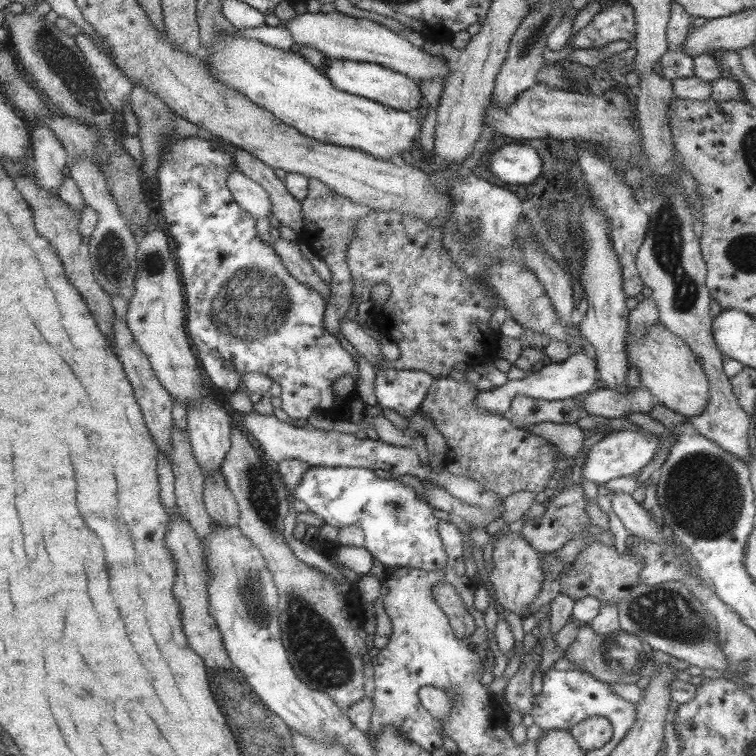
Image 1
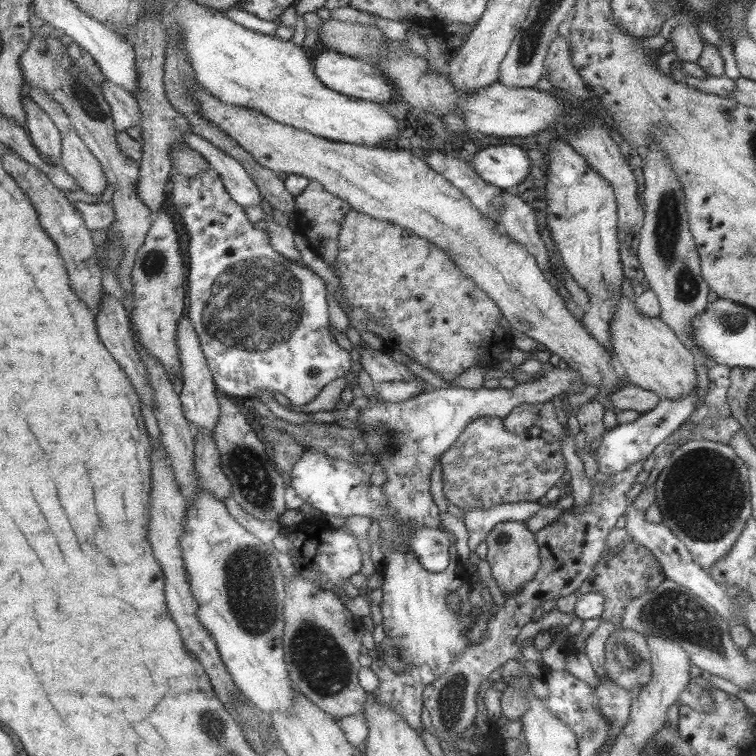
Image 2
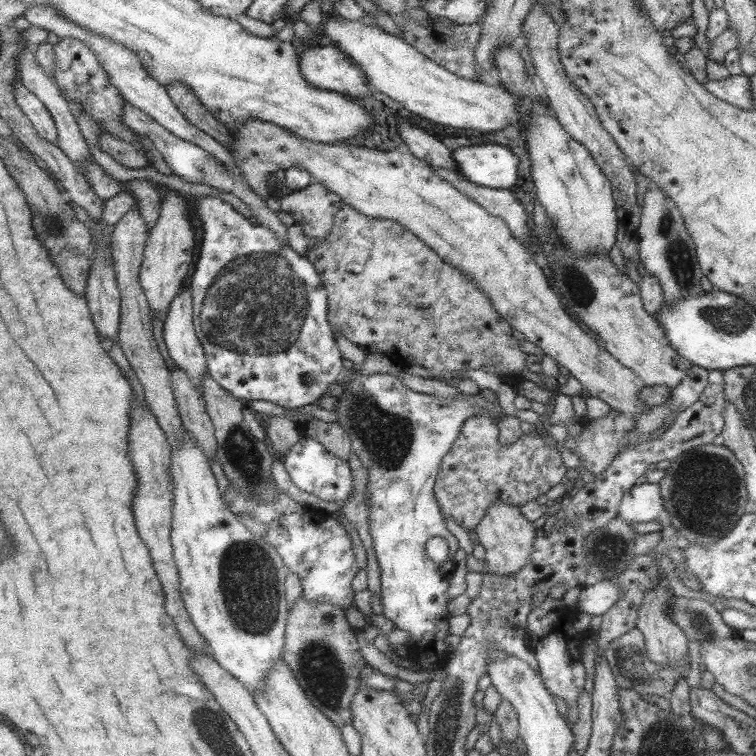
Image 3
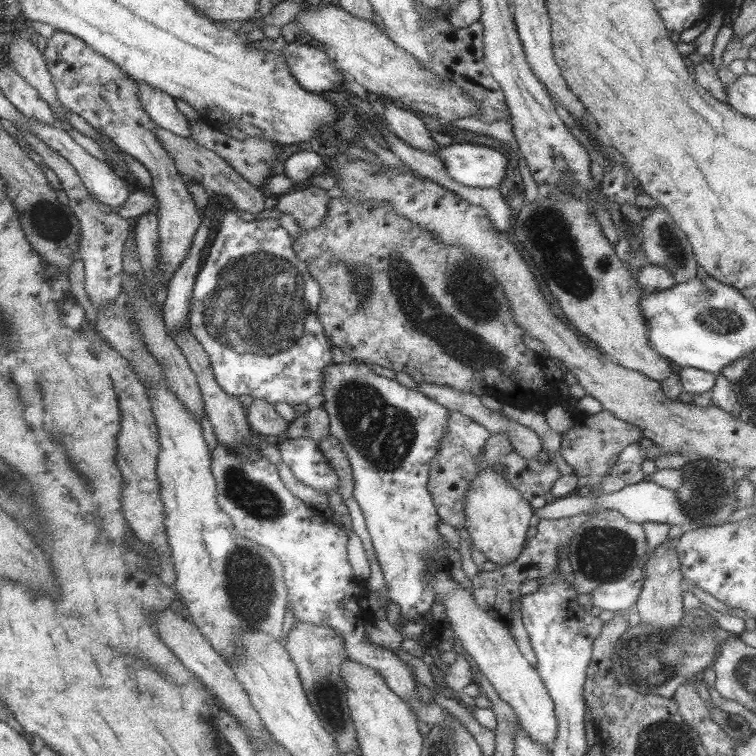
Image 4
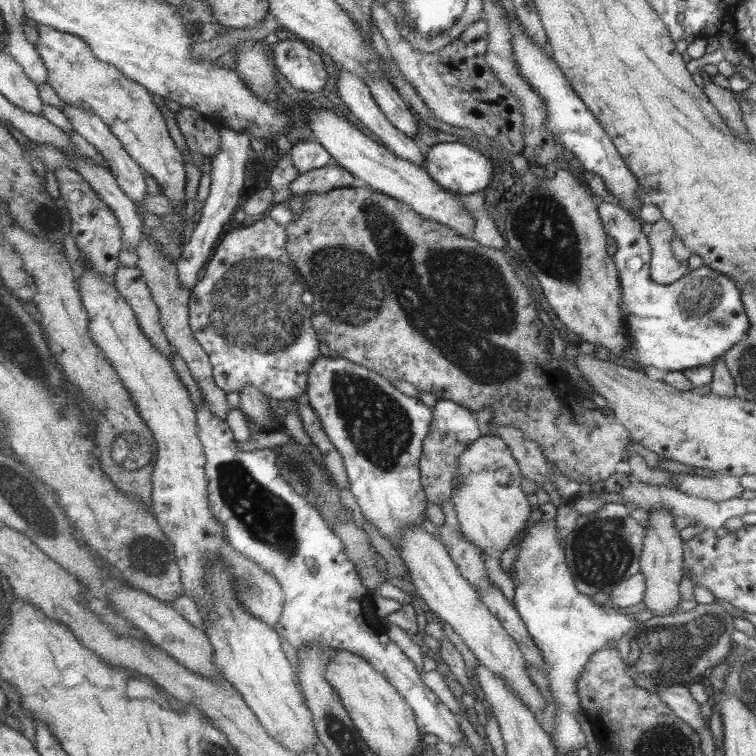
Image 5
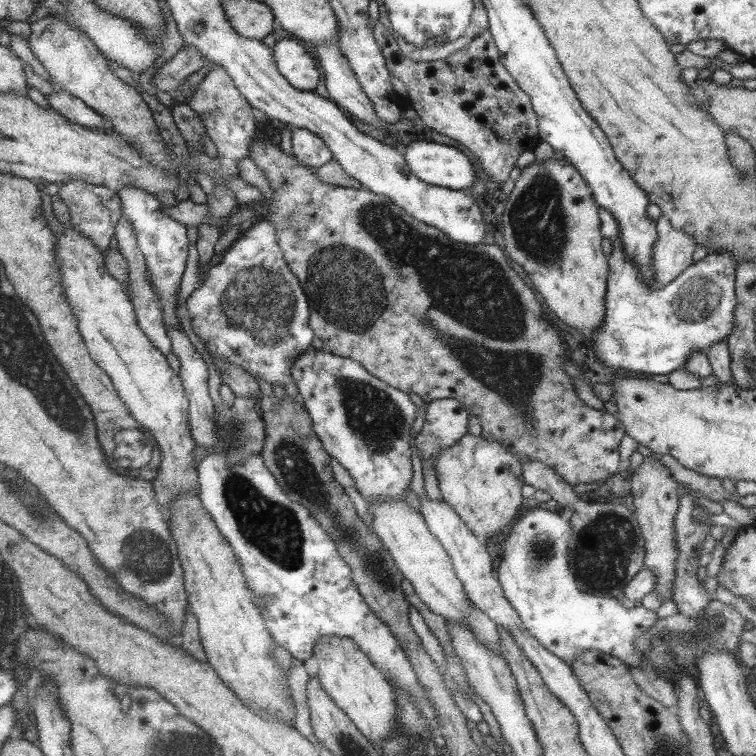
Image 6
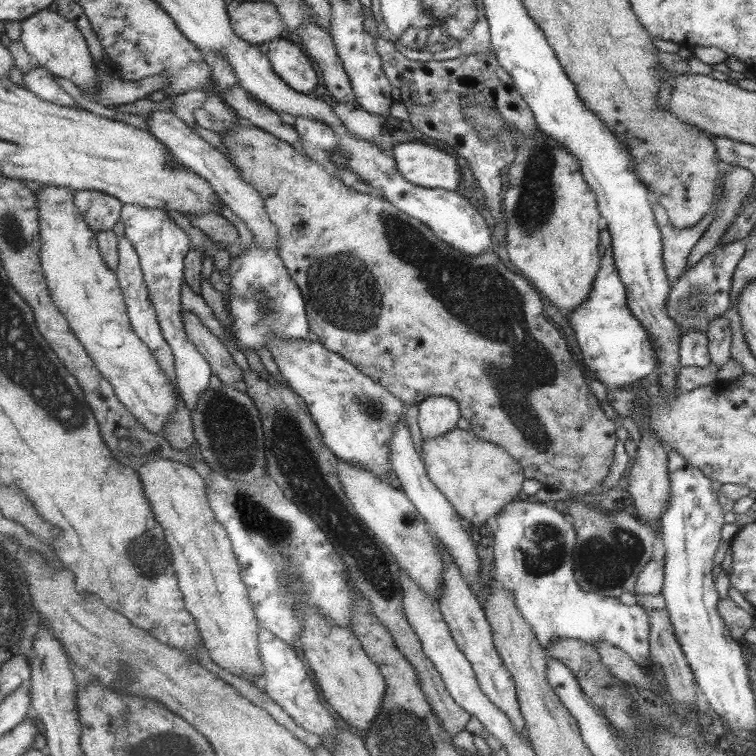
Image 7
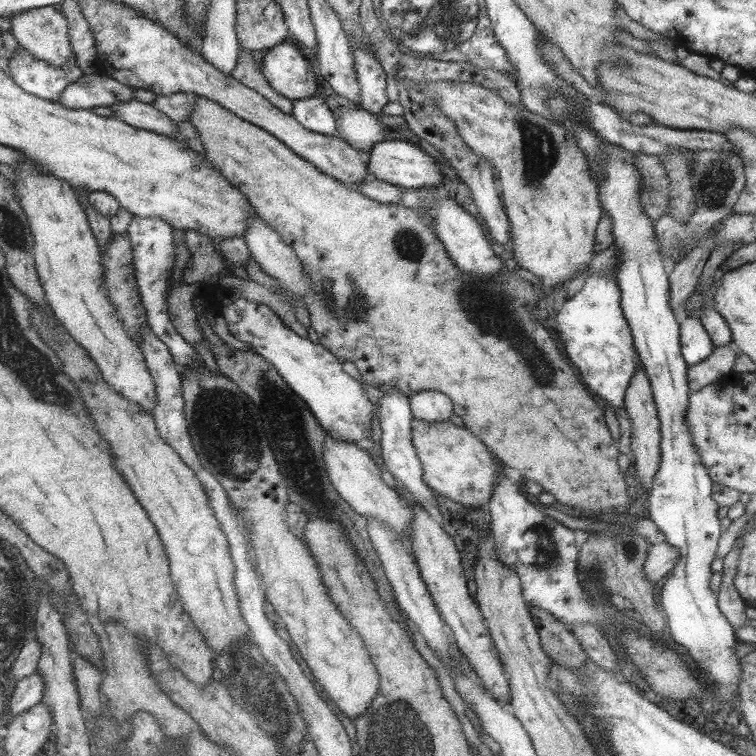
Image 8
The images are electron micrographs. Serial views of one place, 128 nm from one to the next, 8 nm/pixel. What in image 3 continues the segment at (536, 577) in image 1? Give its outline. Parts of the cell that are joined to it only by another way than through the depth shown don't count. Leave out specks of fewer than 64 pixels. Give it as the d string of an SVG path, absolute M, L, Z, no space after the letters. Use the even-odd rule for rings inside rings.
M495 500L483 514L482 519L473 532L474 542L480 543L484 548L484 562L490 574L507 577L515 575L523 564L529 562L529 552L534 544L535 528L531 521L527 520L519 510L519 506L505 504L501 500Z

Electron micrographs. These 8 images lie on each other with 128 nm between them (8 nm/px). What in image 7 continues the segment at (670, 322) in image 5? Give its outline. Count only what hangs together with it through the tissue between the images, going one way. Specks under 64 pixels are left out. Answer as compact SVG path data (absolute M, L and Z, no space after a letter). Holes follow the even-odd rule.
M604 226L601 242L606 248L601 256L601 266L591 282L591 292L583 304L579 304L571 314L566 315L583 364L599 379L599 382L605 385L606 389L622 388L626 384L643 379L654 372L657 366L651 335L627 308L626 289L623 288L623 282L619 280L609 241L610 234ZM743 239L723 246L718 244L703 256L699 263L683 271L677 281L670 284L671 290L665 302L665 312L677 324L681 335L685 332L695 332L695 330L705 332L711 320L723 316L729 310L732 304L731 288L733 286L731 284L734 270L745 252L746 241Z

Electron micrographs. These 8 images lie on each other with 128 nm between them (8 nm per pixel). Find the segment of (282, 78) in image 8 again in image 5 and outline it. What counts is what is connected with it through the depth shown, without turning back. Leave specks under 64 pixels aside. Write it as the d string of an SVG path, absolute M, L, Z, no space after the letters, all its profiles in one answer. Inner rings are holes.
M289 37L277 40L272 50L272 62L287 82L301 92L319 92L327 80L319 54Z

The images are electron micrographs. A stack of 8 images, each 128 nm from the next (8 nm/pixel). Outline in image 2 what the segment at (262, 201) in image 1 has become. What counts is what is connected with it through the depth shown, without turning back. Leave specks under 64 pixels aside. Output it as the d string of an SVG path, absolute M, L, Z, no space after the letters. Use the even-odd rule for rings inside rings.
M191 132L184 135L184 144L200 154L203 160L216 172L223 189L237 205L244 209L259 204L260 194L256 184L251 181L245 170L233 158L226 156L223 150L215 148L207 140Z

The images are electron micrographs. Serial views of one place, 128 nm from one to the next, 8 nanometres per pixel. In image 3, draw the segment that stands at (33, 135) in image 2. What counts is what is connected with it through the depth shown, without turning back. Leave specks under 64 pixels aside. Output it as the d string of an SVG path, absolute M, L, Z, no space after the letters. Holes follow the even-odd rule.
M19 78L13 80L13 90L16 104L22 110L27 120L33 126L35 133L43 140L54 144L57 138L57 130L54 120L43 106L42 102L27 89Z

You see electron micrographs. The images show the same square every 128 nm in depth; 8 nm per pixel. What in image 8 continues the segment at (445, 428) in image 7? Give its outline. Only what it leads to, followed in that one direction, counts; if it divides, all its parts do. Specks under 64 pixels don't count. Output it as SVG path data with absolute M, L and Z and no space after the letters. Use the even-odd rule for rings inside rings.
M421 390L408 398L412 418L425 422L449 421L453 414L450 397L442 392Z

